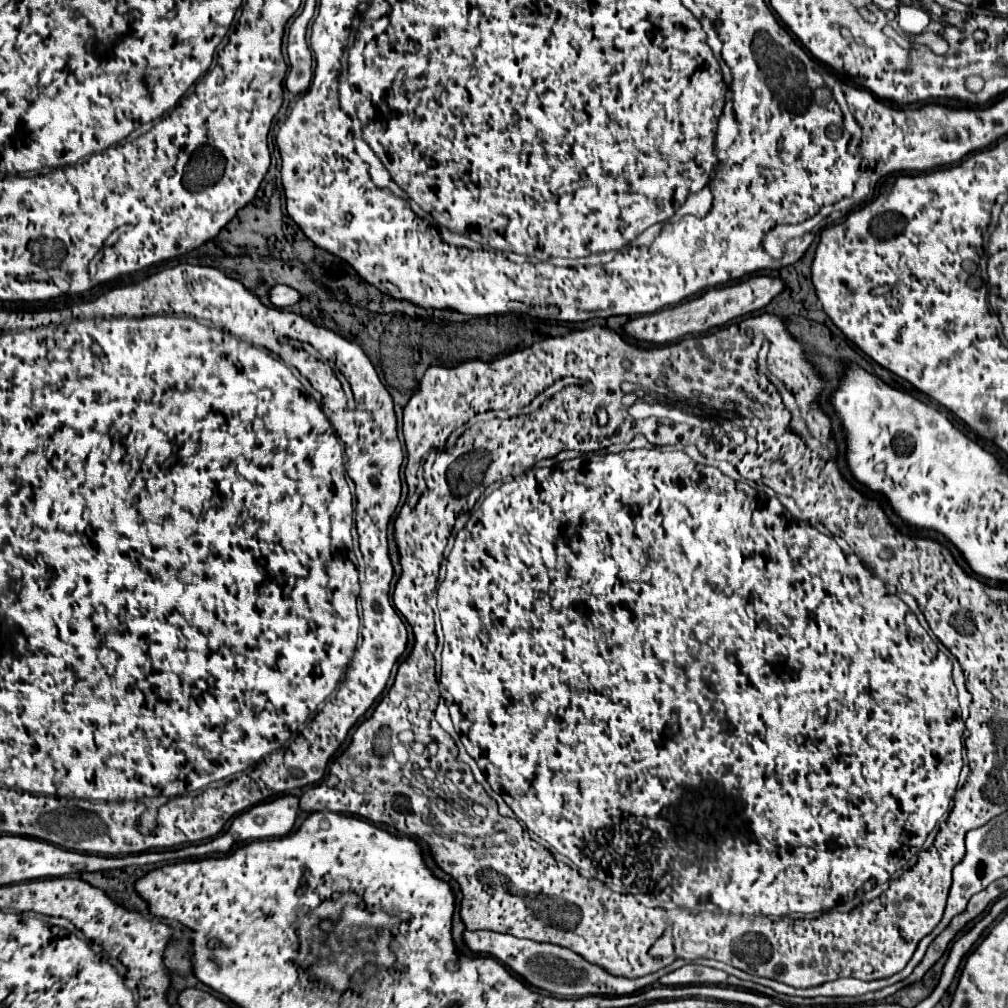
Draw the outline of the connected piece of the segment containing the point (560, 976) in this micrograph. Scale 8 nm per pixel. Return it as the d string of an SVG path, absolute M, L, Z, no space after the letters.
M464 931L464 941L470 951L482 953L482 955L492 955L500 963L506 963L516 975L526 979L530 985L548 991L556 997L586 997L586 995L632 995L638 993L640 989L646 989L654 985L662 975L686 965L686 959L676 959L672 965L662 967L656 973L638 977L638 979L628 979L620 975L608 973L604 967L594 965L586 961L582 955L574 953L572 949L552 945L552 943L536 943L530 939L518 939L512 935L500 935L494 931Z

